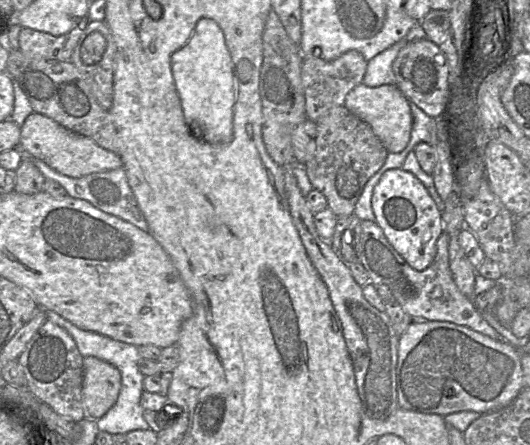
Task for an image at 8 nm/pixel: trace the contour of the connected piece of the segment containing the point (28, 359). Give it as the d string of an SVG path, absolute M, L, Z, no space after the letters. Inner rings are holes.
M46 320L17 360L23 368L29 391L57 414L78 422L87 417L82 402L83 359L69 333Z

